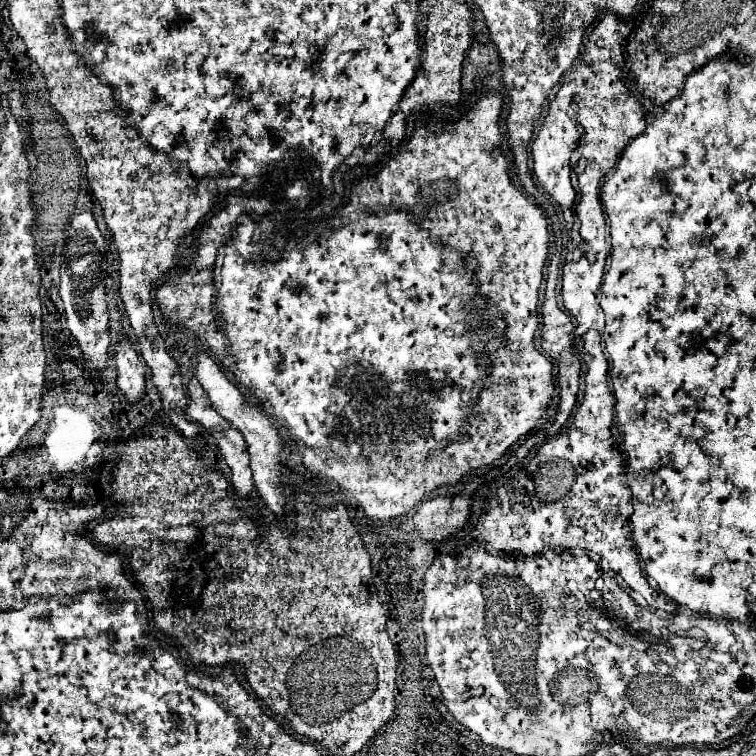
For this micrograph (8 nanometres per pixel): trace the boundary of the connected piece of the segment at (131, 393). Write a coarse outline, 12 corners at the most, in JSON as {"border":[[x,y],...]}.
{"border":[[125,337],[115,347],[117,387],[131,405],[145,395],[145,365]]}

